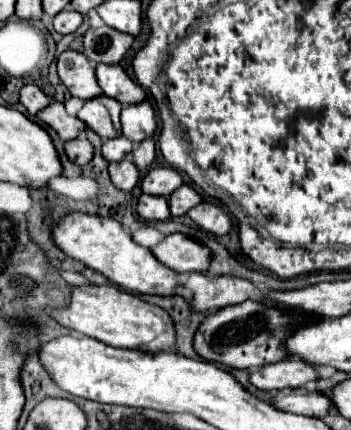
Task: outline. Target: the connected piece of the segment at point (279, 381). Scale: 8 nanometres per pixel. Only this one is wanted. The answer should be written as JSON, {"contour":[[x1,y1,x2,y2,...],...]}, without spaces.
{"contour":[[284,360,264,368,254,368,250,374,250,382,260,390,284,390,284,388,300,388,308,382,318,380,318,370,314,364,306,364,304,360]]}

